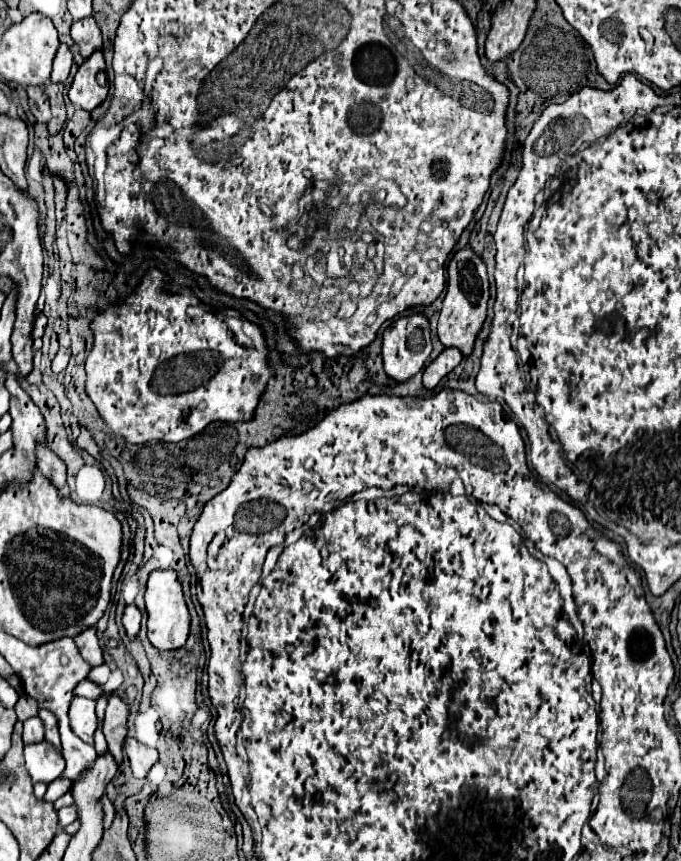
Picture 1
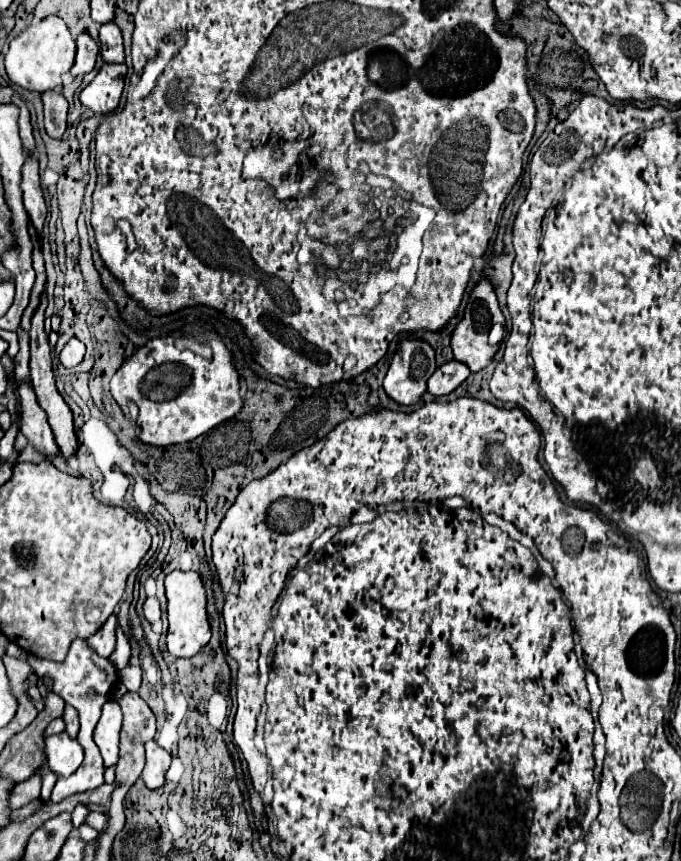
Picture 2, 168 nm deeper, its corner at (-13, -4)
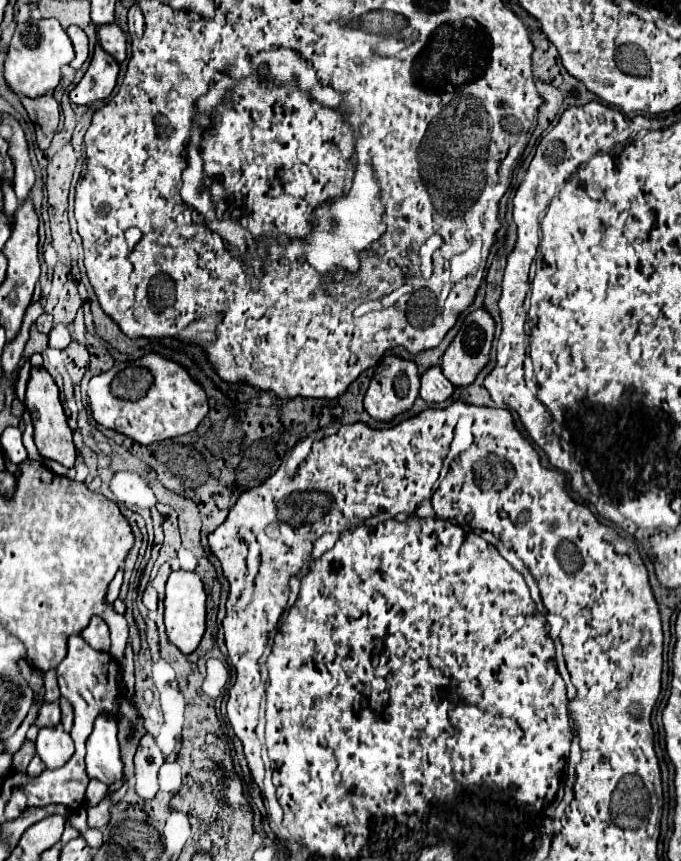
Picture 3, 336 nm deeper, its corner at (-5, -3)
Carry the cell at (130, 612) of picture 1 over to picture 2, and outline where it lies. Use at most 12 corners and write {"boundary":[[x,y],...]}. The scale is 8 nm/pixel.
{"boundary":[[156,597],[144,603],[144,615],[150,623],[160,619],[160,603]]}

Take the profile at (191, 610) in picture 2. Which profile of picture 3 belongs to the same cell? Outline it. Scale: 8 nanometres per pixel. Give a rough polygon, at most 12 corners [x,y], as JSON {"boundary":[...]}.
{"boundary":[[196,572],[168,576],[168,640],[192,654],[206,630],[206,592]]}

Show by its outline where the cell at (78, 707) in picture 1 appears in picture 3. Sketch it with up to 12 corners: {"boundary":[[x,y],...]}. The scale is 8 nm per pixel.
{"boundary":[[100,714],[86,742],[88,776],[122,778],[118,720]]}

